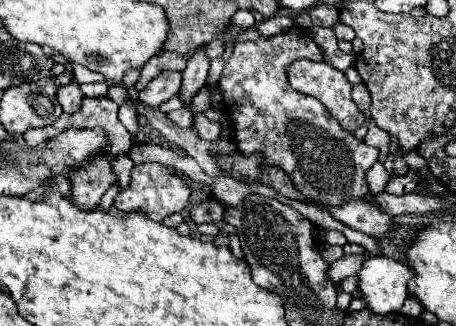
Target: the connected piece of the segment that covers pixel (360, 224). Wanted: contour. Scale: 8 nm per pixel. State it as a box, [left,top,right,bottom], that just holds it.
[329,198,391,236]

